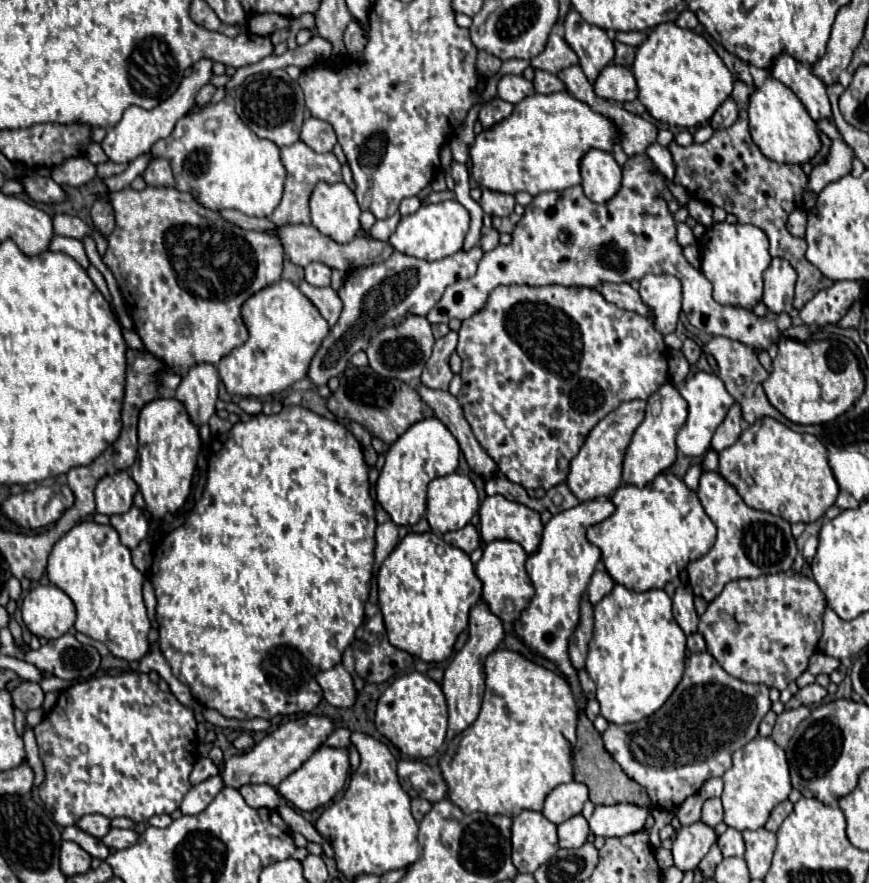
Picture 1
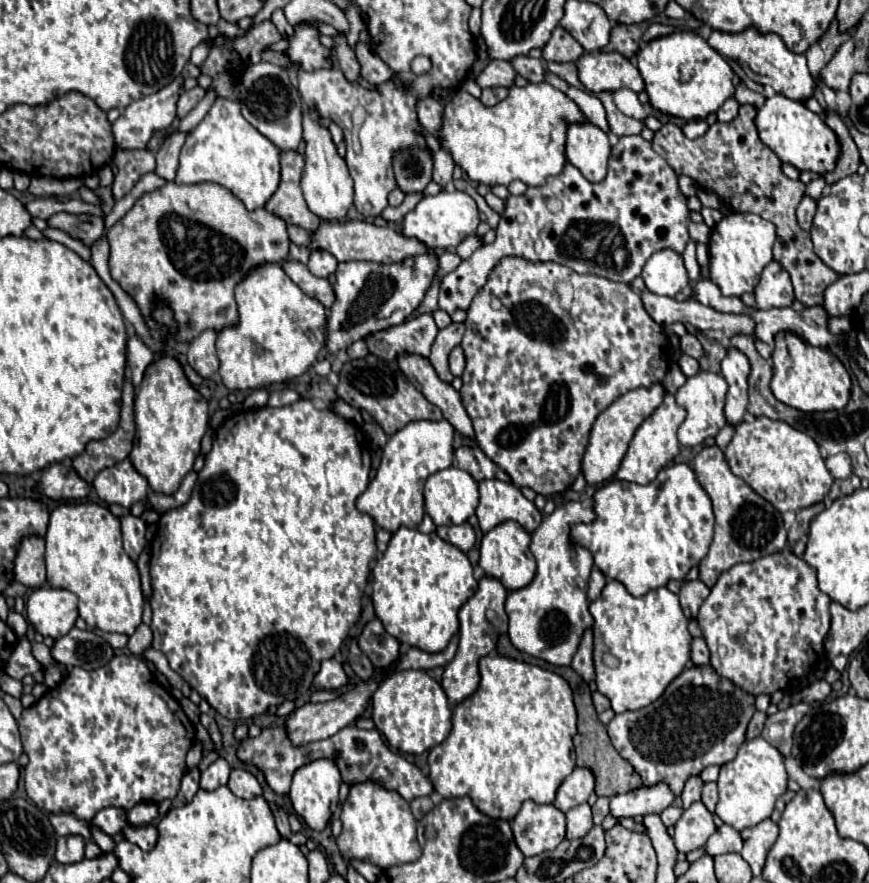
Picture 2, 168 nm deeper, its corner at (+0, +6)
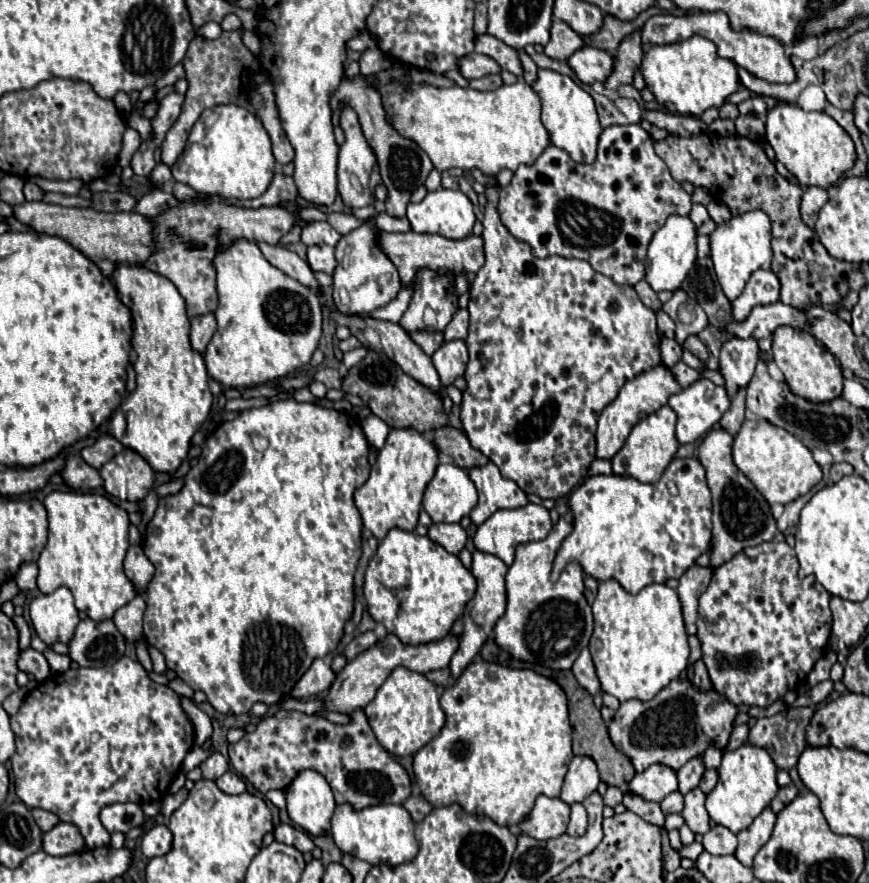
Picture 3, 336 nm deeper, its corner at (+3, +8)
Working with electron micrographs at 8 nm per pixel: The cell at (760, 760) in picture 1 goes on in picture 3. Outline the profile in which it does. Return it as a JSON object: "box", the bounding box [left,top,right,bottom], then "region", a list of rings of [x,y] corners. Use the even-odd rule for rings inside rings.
{"box":[707,746,779,834],"region":[[[741,746],[733,752],[725,752],[719,766],[719,782],[707,794],[709,818],[719,826],[729,828],[733,834],[745,830],[761,814],[761,810],[767,808],[775,798],[779,790],[775,776],[777,766],[763,748]]]}

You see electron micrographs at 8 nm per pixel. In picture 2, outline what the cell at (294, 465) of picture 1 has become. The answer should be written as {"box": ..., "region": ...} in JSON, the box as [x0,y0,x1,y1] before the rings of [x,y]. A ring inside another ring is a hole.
{"box":[150,400,378,720],"region":[[[298,400],[282,408],[258,408],[232,416],[216,432],[210,454],[204,468],[198,472],[192,498],[182,506],[162,514],[158,524],[158,536],[152,542],[150,578],[152,578],[152,646],[160,650],[174,672],[178,672],[208,704],[230,720],[248,720],[256,714],[264,714],[270,706],[280,706],[284,700],[296,700],[312,686],[314,674],[322,660],[334,658],[344,644],[348,630],[360,618],[362,590],[368,582],[370,564],[378,554],[374,520],[356,508],[356,498],[368,488],[370,474],[370,448],[350,420],[338,416],[332,410],[318,410],[310,400]]]}

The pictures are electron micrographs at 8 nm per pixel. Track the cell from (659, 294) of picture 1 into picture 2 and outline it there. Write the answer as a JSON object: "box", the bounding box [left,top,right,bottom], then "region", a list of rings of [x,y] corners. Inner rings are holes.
{"box":[642,250,688,298],"region":[[[660,250],[648,258],[642,270],[644,284],[654,294],[666,294],[674,298],[684,286],[688,286],[688,272],[682,256],[672,250]]]}

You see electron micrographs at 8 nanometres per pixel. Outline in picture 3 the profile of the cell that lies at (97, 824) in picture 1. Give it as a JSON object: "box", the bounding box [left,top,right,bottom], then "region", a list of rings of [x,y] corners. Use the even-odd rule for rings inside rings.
{"box":[101,802,145,834],"region":[[[119,802],[119,804],[109,804],[101,810],[101,822],[107,832],[127,834],[131,828],[137,828],[145,822],[145,814],[139,804]]]}

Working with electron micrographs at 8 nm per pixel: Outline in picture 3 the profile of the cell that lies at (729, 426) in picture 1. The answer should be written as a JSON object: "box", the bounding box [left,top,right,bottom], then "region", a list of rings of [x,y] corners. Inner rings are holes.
{"box":[719,338,759,396],"region":[[[731,338],[721,348],[719,358],[719,372],[723,374],[727,382],[727,394],[735,396],[739,386],[747,386],[755,364],[759,360],[759,346],[757,340],[743,340],[743,338]]]}

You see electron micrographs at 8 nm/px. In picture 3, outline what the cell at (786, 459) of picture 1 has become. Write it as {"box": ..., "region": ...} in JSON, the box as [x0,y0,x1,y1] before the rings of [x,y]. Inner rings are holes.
{"box":[733,420,821,504],"region":[[[745,420],[743,422],[743,426],[737,432],[735,442],[733,442],[733,460],[735,460],[737,468],[755,484],[755,488],[765,496],[765,500],[769,504],[793,502],[799,496],[807,494],[821,480],[821,468],[813,460],[811,450],[801,440],[797,440],[793,434],[789,434],[783,428],[777,428],[775,424],[771,424],[767,420]]]}

